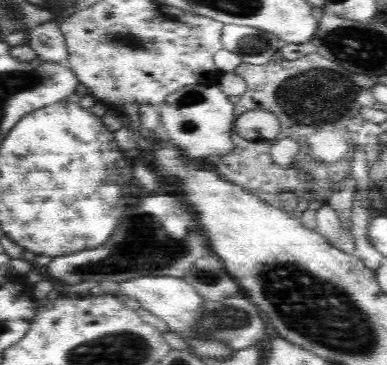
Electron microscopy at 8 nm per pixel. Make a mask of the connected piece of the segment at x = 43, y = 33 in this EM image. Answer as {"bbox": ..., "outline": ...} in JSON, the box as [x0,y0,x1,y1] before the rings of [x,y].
{"bbox":[28,26,68,64],"outline":[[[36,26],[28,32],[28,44],[37,54],[37,58],[48,60],[48,63],[66,64],[68,52],[66,41],[58,34],[58,26]]]}

